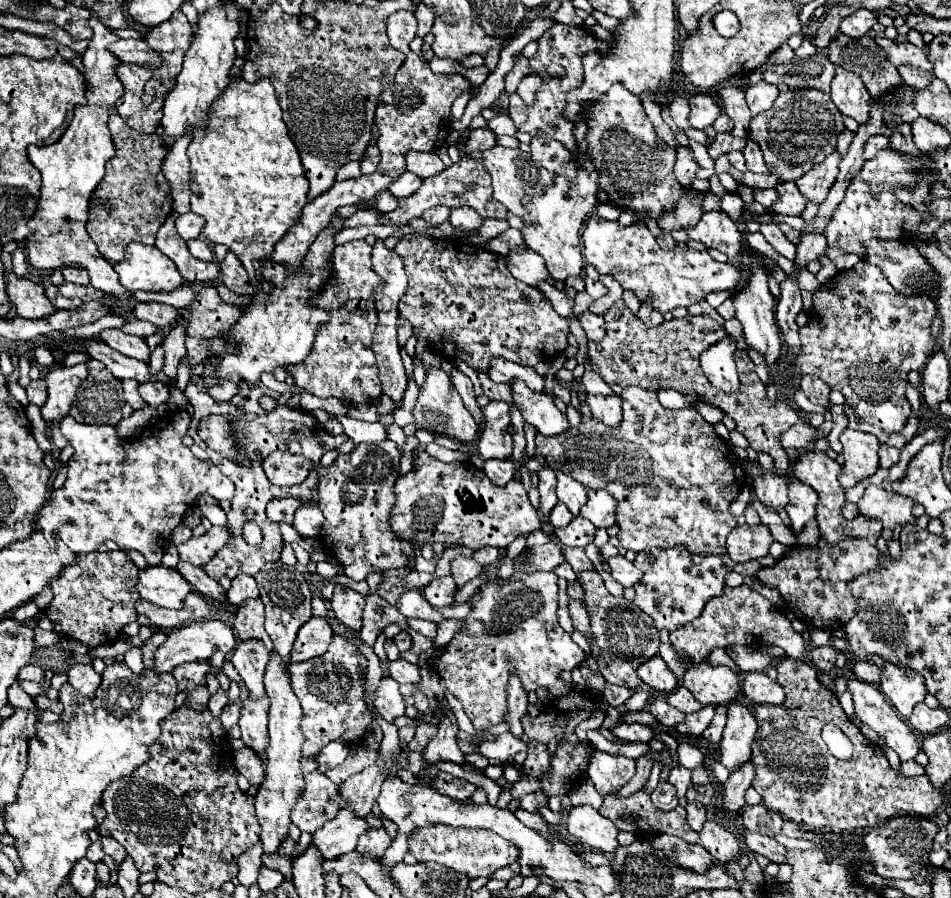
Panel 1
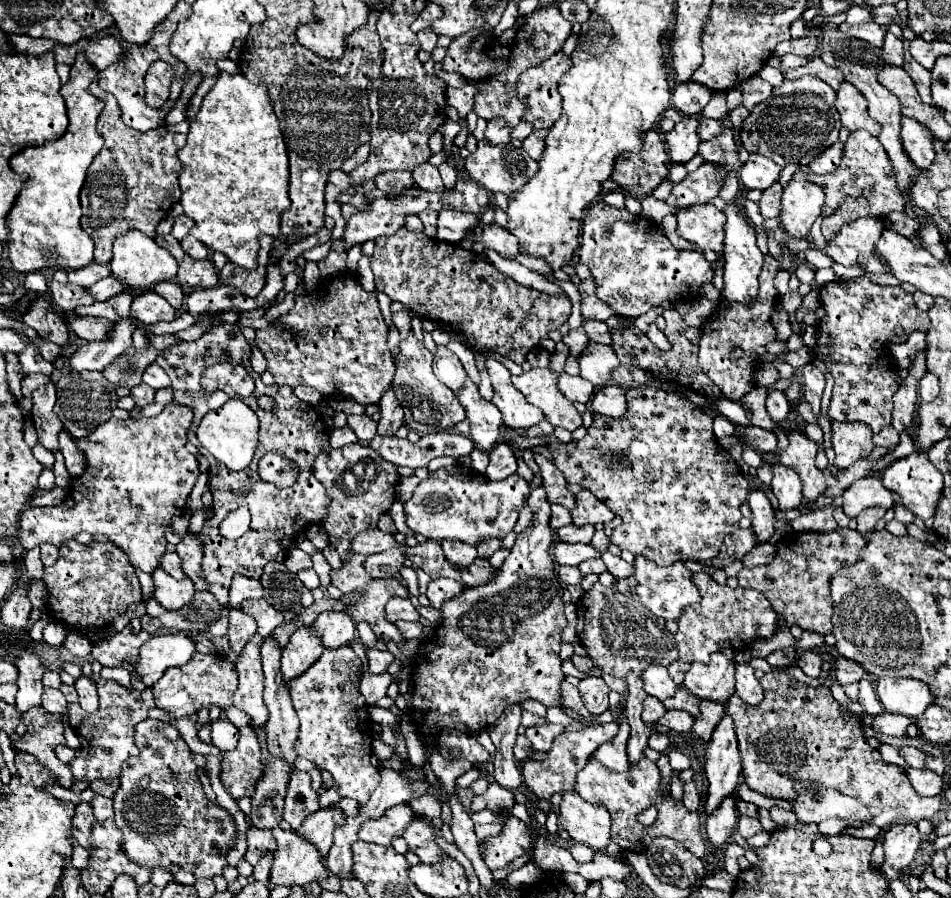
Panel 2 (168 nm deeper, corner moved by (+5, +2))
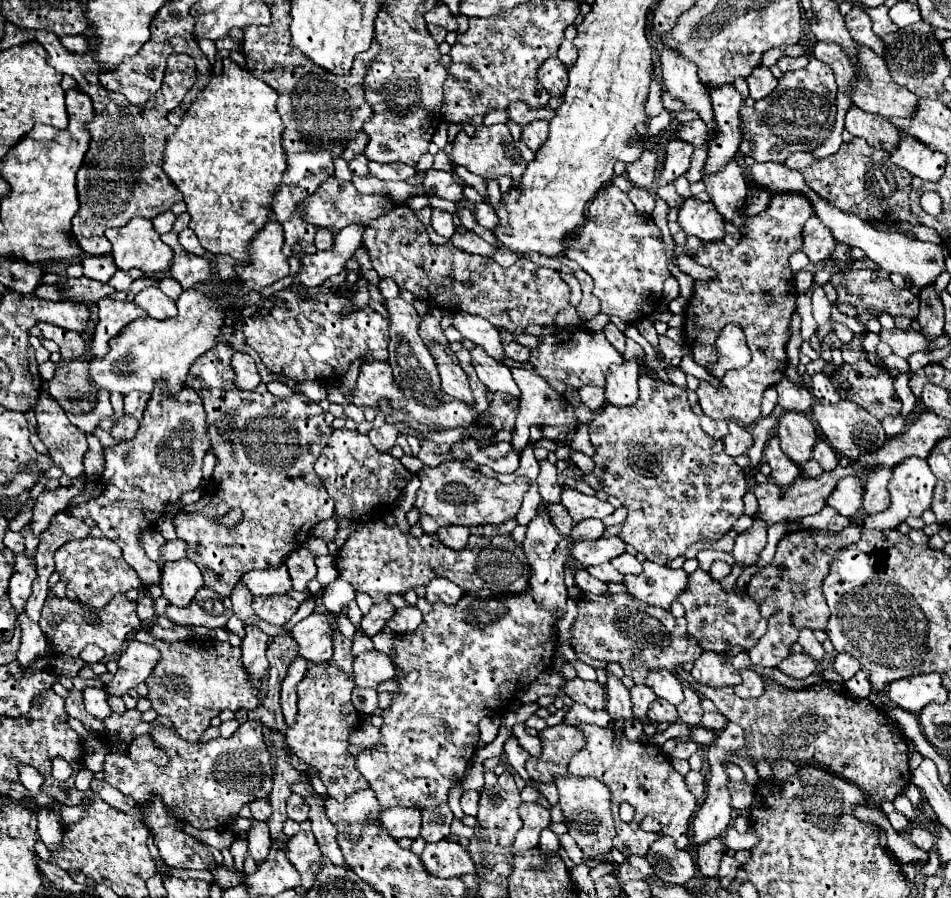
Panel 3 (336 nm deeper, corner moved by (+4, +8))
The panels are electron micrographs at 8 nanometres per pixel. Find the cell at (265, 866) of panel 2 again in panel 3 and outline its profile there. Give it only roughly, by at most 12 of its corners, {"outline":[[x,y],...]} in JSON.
{"outline":[[269,826],[249,830],[249,854],[257,864],[269,856]]}

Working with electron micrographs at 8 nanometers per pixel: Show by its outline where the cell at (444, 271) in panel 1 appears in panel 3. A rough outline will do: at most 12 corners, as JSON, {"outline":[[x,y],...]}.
{"outline":[[397,204],[363,232],[381,278],[429,306],[477,314],[505,354],[555,324],[571,290],[557,270],[429,242]]}

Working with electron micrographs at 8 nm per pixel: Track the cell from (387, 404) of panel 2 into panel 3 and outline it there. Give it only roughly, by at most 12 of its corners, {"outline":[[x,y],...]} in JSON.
{"outline":[[395,424],[373,428],[367,436],[379,452],[389,452],[397,440]]}

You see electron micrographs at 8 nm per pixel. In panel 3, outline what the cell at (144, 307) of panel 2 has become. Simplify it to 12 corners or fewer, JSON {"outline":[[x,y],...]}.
{"outline":[[157,286],[135,296],[155,320],[177,316],[177,306]]}

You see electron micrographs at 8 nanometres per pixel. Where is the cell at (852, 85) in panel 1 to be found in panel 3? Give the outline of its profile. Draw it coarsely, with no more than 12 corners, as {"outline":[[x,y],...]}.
{"outline":[[853,104],[845,128],[889,152],[897,148],[897,128],[881,114]]}

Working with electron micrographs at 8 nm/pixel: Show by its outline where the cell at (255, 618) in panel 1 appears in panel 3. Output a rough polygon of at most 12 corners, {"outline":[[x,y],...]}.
{"outline":[[287,594],[255,596],[253,610],[283,626],[299,608]]}

